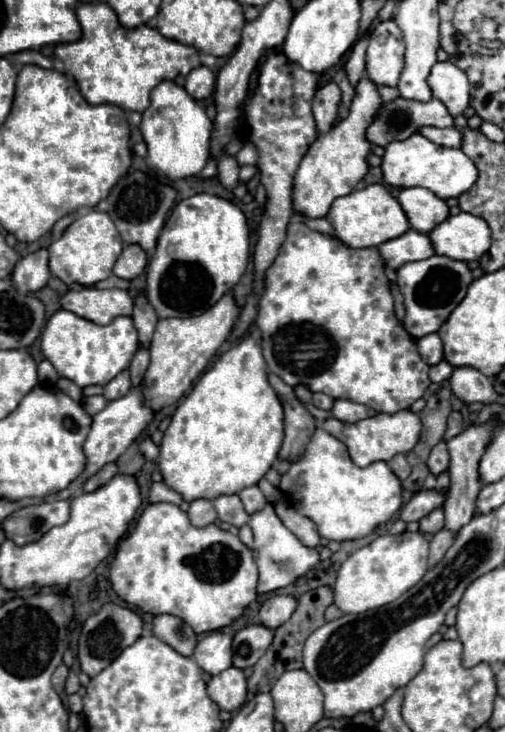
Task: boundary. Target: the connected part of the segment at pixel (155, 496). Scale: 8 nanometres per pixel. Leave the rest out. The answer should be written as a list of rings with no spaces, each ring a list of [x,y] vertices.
[[[152,483],[148,501],[150,501],[150,503],[160,503],[160,501],[164,501],[164,503],[180,505],[180,503],[182,503],[182,497],[180,497],[176,491],[172,491],[170,487],[166,487],[164,483]]]

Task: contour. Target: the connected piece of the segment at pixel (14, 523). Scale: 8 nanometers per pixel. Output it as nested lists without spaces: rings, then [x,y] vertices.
[[[40,501],[30,507],[22,507],[4,521],[6,537],[16,545],[38,541],[46,531],[56,525],[64,525],[70,517],[70,501]]]

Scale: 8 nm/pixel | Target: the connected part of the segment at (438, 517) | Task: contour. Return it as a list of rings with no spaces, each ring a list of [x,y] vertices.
[[[434,509],[432,513],[428,513],[426,517],[422,517],[420,523],[420,531],[426,535],[434,535],[444,527],[444,511],[442,509]]]

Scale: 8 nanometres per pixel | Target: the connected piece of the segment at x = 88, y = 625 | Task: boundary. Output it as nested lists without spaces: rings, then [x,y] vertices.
[[[106,603],[102,605],[102,609],[94,615],[90,615],[82,627],[80,633],[80,641],[78,641],[78,659],[82,665],[82,671],[88,677],[98,675],[102,669],[106,669],[126,647],[130,647],[142,633],[142,619],[120,605],[114,603]]]

